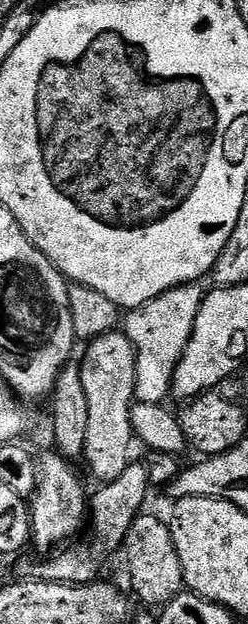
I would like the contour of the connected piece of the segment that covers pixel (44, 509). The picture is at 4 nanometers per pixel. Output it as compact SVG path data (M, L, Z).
M58 453L51 454L50 458L42 460L41 466L39 462L35 485L27 502L28 533L31 535L32 544L34 542L39 549L45 550L41 552L49 552L58 544L68 543L65 541L76 532L83 516L86 517L87 514L87 490L85 494L80 480L69 467L72 465Z

